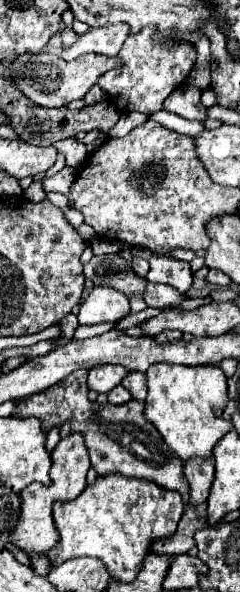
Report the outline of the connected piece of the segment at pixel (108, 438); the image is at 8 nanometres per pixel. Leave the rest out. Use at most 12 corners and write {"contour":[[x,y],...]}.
{"contour":[[87,370],[20,401],[44,431],[70,421],[98,475],[174,489],[180,461],[144,401],[88,401]]}

